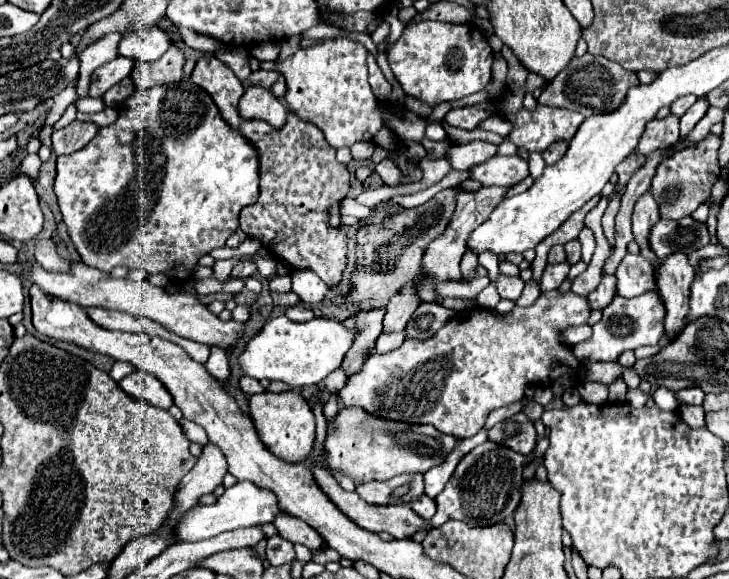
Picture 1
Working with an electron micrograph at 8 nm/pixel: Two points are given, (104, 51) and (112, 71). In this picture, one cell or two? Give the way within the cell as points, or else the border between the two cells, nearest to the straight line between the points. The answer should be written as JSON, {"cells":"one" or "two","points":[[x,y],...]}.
{"cells":"two","points":[[88,96],[92,73],[98,67],[108,63],[108,61],[112,61],[117,56]]}

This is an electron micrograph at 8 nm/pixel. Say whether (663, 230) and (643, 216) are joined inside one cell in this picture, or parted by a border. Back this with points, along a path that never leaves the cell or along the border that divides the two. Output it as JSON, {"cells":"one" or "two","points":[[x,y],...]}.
{"cells":"two","points":[[647,243],[646,237],[649,235],[649,228],[652,228],[652,225],[656,224],[657,220],[660,220],[661,218]]}

